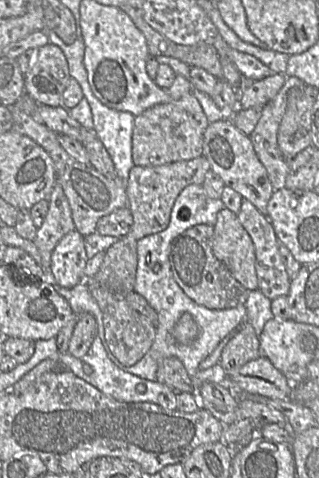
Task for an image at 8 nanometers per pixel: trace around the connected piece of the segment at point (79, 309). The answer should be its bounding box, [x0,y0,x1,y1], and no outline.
[54,280,105,346]

